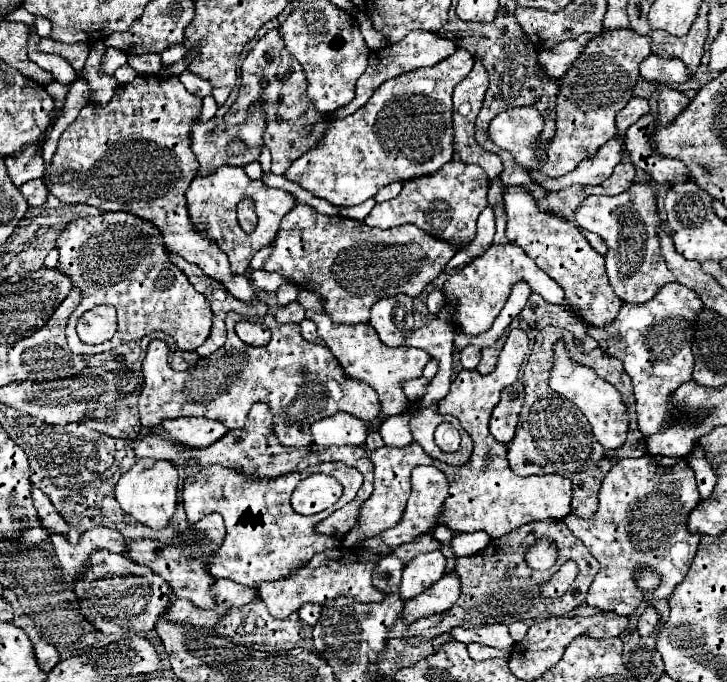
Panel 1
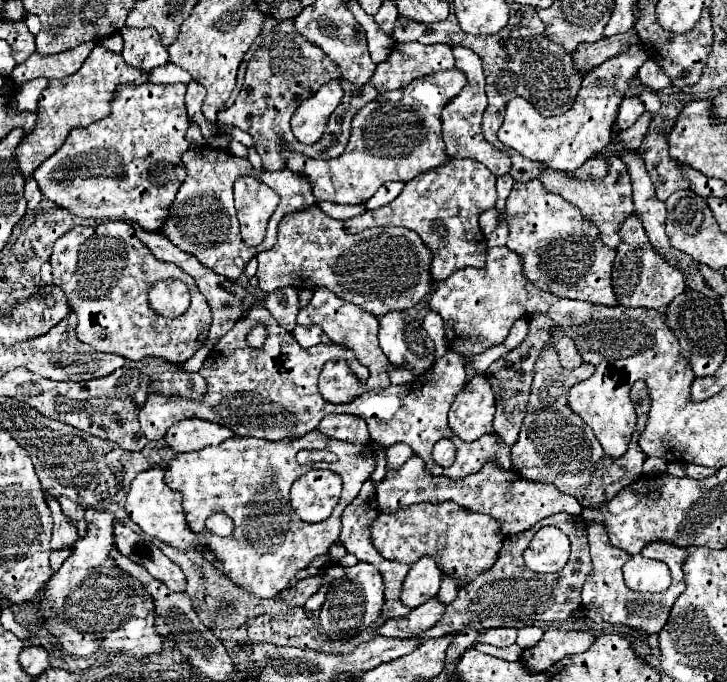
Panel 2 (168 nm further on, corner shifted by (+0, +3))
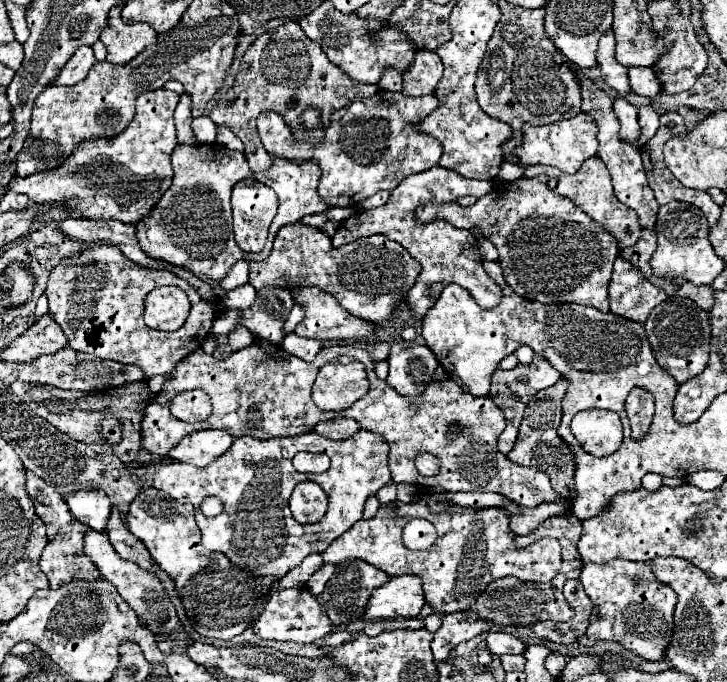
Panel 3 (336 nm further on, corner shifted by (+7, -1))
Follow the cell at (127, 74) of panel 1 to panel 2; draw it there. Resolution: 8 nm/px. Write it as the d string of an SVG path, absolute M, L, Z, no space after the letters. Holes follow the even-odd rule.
M166 64L162 68L154 68L148 72L148 80L154 84L174 84L174 82L184 82L188 84L192 80L192 76L188 72L184 72L180 66L176 64Z

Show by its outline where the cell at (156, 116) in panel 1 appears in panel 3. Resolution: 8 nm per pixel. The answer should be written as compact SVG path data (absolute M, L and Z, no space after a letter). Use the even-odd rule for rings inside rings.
M171 90L145 92L137 98L137 114L129 128L113 140L87 140L79 152L69 156L61 168L37 172L27 178L13 176L9 190L21 192L39 204L65 204L67 210L79 212L89 220L119 220L135 224L173 180L171 152L177 146L173 136L173 112L179 96Z

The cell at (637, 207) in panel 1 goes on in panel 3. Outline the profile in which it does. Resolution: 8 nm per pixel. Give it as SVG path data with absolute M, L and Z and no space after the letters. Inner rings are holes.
M621 256L615 260L613 278L609 284L609 302L613 314L643 324L649 312L665 298L665 292L653 286L647 278L639 276L637 268L633 268L627 260Z

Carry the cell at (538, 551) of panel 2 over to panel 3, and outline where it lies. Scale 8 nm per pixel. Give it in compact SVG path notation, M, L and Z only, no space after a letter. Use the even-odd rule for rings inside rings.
M381 506L373 520L359 520L349 532L341 534L321 554L323 562L341 564L349 558L361 558L389 576L415 574L423 582L425 604L439 614L453 614L473 606L485 588L505 576L517 576L529 582L551 582L561 566L561 546L555 538L529 544L527 548L515 546L515 534L509 528L509 516L501 508L463 508L449 506L447 512L430 514L437 528L437 540L429 550L413 552L403 546L401 532L407 516L393 516L389 506ZM475 510L475 512L469 512Z

